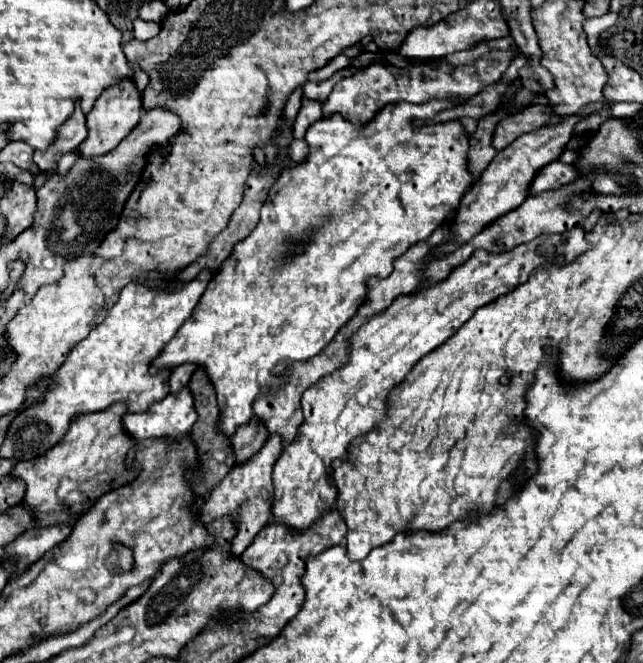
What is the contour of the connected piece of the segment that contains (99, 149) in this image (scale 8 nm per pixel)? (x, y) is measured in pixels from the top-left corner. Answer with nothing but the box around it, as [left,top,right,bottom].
[78,80,142,158]

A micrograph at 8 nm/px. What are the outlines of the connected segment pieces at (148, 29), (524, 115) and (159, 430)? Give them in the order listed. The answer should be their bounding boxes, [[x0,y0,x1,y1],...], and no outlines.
[[134,20,160,42],[492,104,552,150],[122,388,196,442]]

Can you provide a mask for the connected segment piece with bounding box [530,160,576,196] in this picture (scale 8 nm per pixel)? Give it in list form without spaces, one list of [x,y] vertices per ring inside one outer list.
[[[558,160],[546,164],[530,184],[530,196],[536,196],[546,190],[558,190],[564,184],[576,180],[576,172],[572,172],[572,164],[562,164]]]

